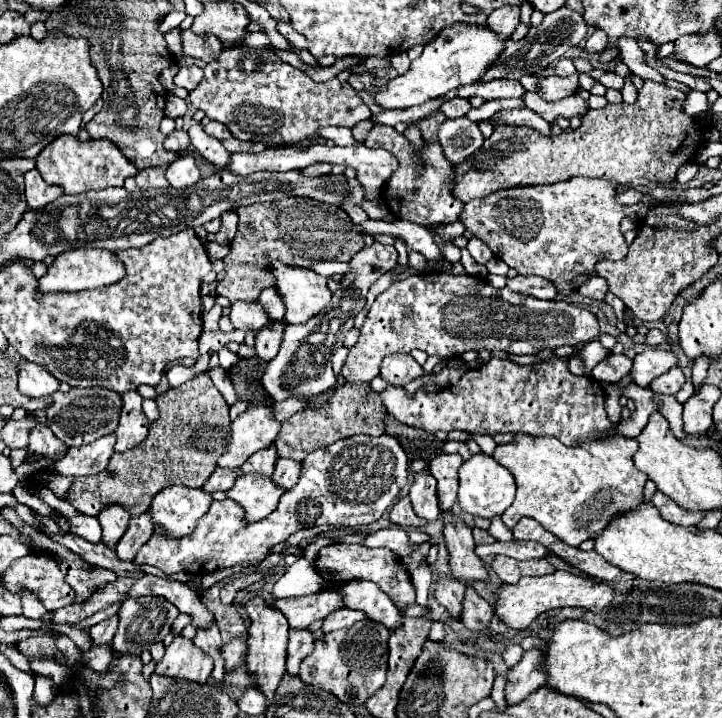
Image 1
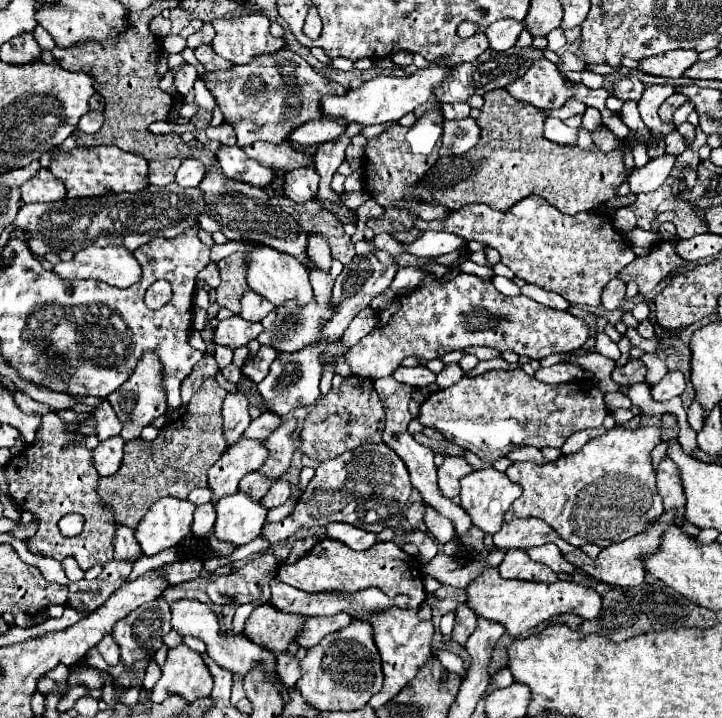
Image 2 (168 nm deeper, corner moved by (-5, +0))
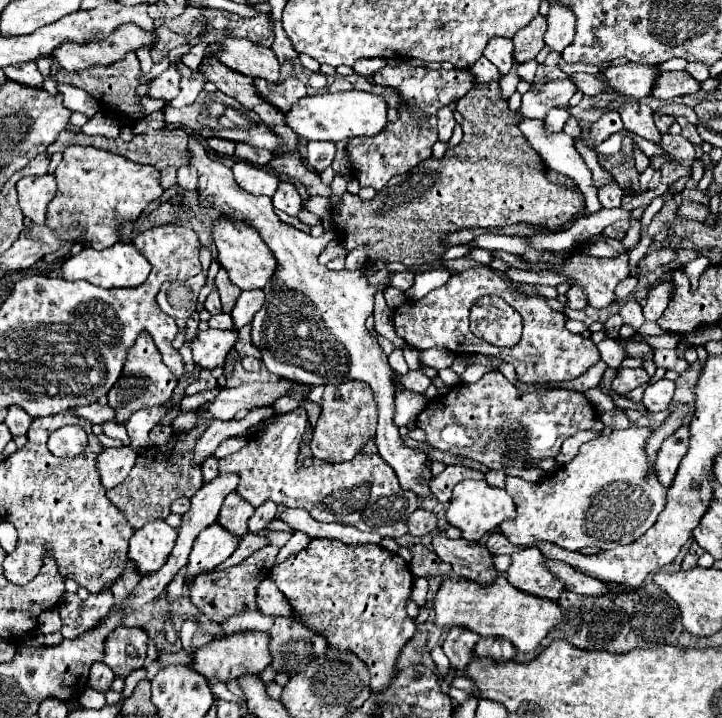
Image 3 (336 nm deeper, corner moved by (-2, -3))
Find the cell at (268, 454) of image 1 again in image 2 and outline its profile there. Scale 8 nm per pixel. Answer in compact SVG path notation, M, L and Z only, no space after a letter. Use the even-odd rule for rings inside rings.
M253 471L253 473L247 473L247 475L241 479L239 489L241 489L241 491L247 491L253 499L261 499L261 497L269 491L271 485L273 485L273 481L271 481L269 477L265 477L265 475L259 473L259 471Z

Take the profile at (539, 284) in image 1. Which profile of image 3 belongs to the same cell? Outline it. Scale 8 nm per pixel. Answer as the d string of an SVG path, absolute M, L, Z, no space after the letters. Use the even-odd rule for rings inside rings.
M570 286L568 290L568 302L566 302L566 308L576 308L576 310L582 310L588 306L588 300L586 300L586 294L580 286Z

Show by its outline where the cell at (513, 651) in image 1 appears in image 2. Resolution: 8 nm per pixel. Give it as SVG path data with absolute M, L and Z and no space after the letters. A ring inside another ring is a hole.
M504 668L492 675L490 682L496 689L502 689L511 685L514 682L514 678L511 671L508 668Z

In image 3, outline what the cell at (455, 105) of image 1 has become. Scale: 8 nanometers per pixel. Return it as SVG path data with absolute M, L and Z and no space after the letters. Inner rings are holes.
M442 106L442 110L438 110L438 140L448 142L454 132L454 126L456 126L456 120L452 116L450 106Z

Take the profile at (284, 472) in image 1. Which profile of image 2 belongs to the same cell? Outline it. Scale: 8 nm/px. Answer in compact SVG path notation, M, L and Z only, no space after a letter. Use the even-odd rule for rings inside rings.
M277 479L263 497L263 505L267 509L273 509L277 505L283 505L289 499L289 495L291 495L291 483L287 479Z

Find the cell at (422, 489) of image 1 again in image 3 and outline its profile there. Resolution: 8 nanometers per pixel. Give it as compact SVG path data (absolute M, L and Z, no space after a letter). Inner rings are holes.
M440 532L434 536L432 546L438 558L452 566L454 574L480 586L490 586L500 574L494 566L494 556L478 542L450 540L444 532Z

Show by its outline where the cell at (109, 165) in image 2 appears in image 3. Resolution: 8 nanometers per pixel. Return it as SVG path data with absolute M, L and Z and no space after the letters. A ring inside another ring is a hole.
M70 146L62 156L54 172L58 190L46 212L46 226L60 240L84 240L88 248L104 250L120 240L118 230L122 224L134 222L148 202L158 200L164 192L160 172L152 166L142 166L90 146Z

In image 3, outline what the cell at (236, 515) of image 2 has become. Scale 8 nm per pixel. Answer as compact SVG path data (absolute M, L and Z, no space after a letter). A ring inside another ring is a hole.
M212 524L212 528L206 528L200 532L200 536L194 540L192 552L188 556L186 564L186 580L196 578L198 574L210 572L216 566L220 566L238 546L240 538L234 540L222 526Z

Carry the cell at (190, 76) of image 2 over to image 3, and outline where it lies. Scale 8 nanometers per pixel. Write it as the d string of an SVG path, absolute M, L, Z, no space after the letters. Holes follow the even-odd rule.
M166 68L158 78L154 78L150 82L150 90L148 90L148 98L154 100L162 100L162 102L170 102L178 96L180 92L180 70L178 68Z

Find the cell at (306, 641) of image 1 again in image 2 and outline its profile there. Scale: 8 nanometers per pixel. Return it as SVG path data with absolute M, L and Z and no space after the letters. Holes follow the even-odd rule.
M289 651L279 653L277 655L277 673L279 673L281 683L285 687L293 687L301 677L301 661L299 661L299 657L295 653L289 653Z

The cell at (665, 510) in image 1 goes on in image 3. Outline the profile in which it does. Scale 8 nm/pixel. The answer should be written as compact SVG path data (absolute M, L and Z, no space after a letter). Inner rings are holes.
M682 426L662 442L662 448L658 452L656 468L658 468L660 484L664 488L668 488L672 484L678 464L686 456L686 452L688 452L688 428Z

